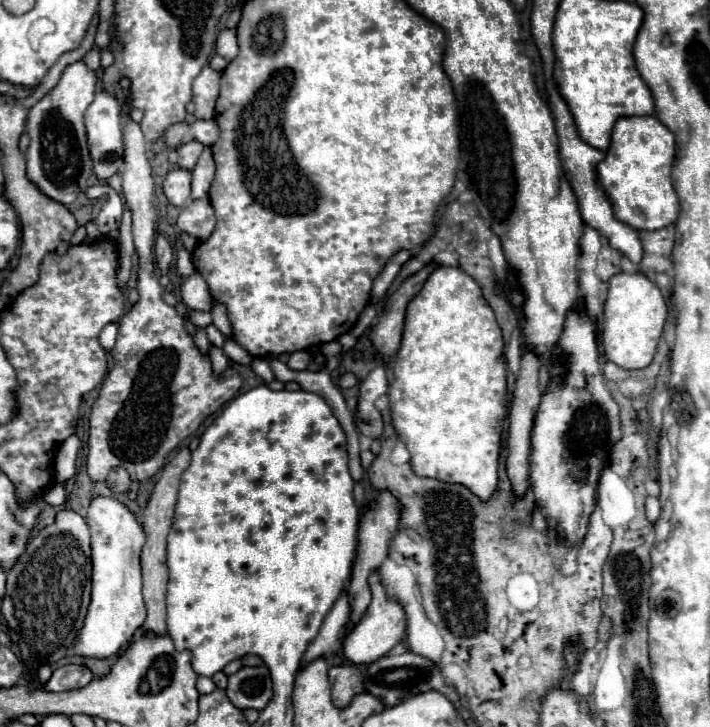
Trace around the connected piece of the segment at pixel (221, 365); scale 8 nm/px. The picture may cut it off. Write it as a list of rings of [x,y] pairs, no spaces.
[[[211,346],[209,348],[209,358],[211,358],[211,366],[213,366],[213,374],[221,376],[227,368],[229,368],[229,360],[225,358],[225,354],[221,352],[221,348]]]

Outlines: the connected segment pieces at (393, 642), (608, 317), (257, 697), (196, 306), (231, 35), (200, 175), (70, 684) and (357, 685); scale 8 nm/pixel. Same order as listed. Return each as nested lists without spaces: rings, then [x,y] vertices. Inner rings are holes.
[[[371,574],[369,578],[369,588],[371,588],[371,604],[365,610],[359,626],[355,626],[347,638],[343,640],[343,654],[349,662],[353,664],[371,664],[375,660],[379,660],[381,656],[385,656],[391,648],[395,648],[403,636],[405,636],[405,614],[403,614],[403,606],[395,606],[395,602],[391,602],[387,598],[387,594],[383,594],[383,584],[379,582],[379,574]]]
[[[619,272],[609,280],[609,294],[604,304],[602,349],[611,362],[621,368],[645,368],[651,364],[657,342],[667,318],[667,304],[661,290],[643,272]]]
[[[265,666],[259,668],[241,668],[229,676],[227,696],[231,704],[239,710],[263,710],[271,700],[271,678]]]
[[[197,272],[181,284],[181,298],[183,298],[183,304],[191,310],[211,310],[213,306],[207,284]]]
[[[225,28],[225,30],[217,36],[215,50],[217,50],[217,54],[219,54],[219,56],[223,56],[227,62],[231,62],[231,60],[235,58],[235,54],[239,52],[239,46],[237,46],[237,34],[235,34],[235,30]]]
[[[205,148],[199,162],[197,162],[197,166],[195,166],[195,170],[193,170],[191,198],[205,198],[213,176],[215,176],[215,162],[211,158],[211,150]]]
[[[67,664],[67,666],[61,666],[53,672],[45,690],[63,692],[63,690],[73,690],[73,688],[83,688],[91,682],[91,678],[93,678],[93,674],[89,668]]]
[[[351,664],[331,666],[329,680],[333,686],[333,706],[337,708],[347,708],[357,694],[365,692],[363,676],[357,666],[351,666]]]

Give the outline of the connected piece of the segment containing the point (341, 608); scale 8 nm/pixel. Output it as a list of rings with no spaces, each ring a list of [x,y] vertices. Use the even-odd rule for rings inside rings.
[[[343,592],[339,596],[339,600],[335,602],[335,606],[329,610],[327,618],[323,620],[323,626],[317,634],[317,638],[311,642],[311,646],[307,648],[307,654],[303,658],[303,664],[319,658],[319,656],[327,656],[333,658],[339,650],[341,650],[341,638],[345,634],[347,628],[347,618],[349,618],[349,598]]]

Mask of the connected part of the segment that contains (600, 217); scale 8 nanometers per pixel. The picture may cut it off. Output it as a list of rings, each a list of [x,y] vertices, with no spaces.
[[[555,86],[549,88],[549,102],[551,102],[551,112],[553,112],[553,118],[555,118],[555,126],[557,126],[557,136],[559,136],[559,156],[561,156],[561,164],[563,164],[563,170],[565,170],[565,176],[579,200],[579,210],[581,210],[581,218],[587,226],[595,228],[599,234],[603,234],[607,240],[609,240],[609,246],[619,250],[623,256],[627,256],[631,262],[639,264],[641,258],[643,258],[643,246],[641,246],[641,240],[639,240],[639,232],[623,222],[619,222],[613,214],[613,206],[605,194],[603,188],[597,186],[597,172],[595,172],[595,166],[605,158],[605,152],[597,150],[597,148],[591,148],[587,142],[583,142],[577,134],[577,128],[575,128],[575,122],[573,122],[573,116],[565,104],[565,100],[559,96],[559,92],[555,90]]]

